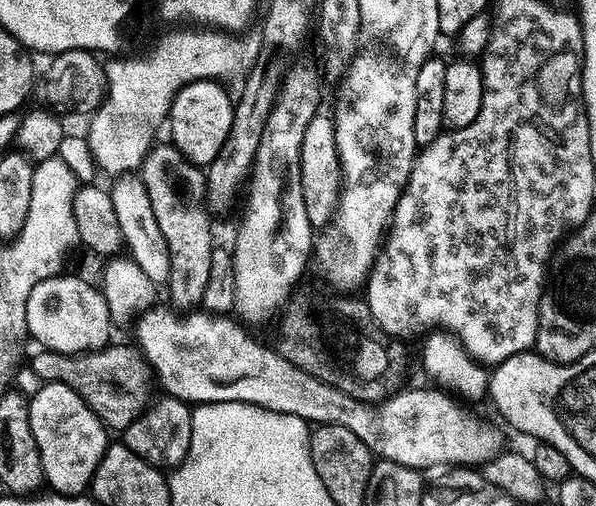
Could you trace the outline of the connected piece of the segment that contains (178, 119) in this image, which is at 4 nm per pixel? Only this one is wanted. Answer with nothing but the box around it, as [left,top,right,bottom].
[168,80,235,164]

